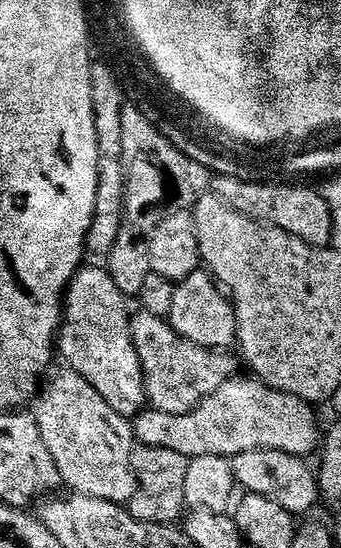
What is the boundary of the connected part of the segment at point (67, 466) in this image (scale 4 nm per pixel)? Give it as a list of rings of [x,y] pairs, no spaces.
[[[60,367],[54,373],[43,382],[30,412],[36,418],[38,431],[42,431],[42,443],[46,443],[46,451],[54,455],[61,482],[65,486],[69,485],[68,489],[73,494],[88,494],[117,503],[131,501],[136,493],[136,473],[132,470],[134,434],[129,418],[114,411],[114,407],[110,407],[110,403],[106,403],[102,395],[98,395],[98,391],[94,391],[94,387],[90,387],[90,383],[86,383],[86,379],[82,379],[82,375],[73,369]]]

